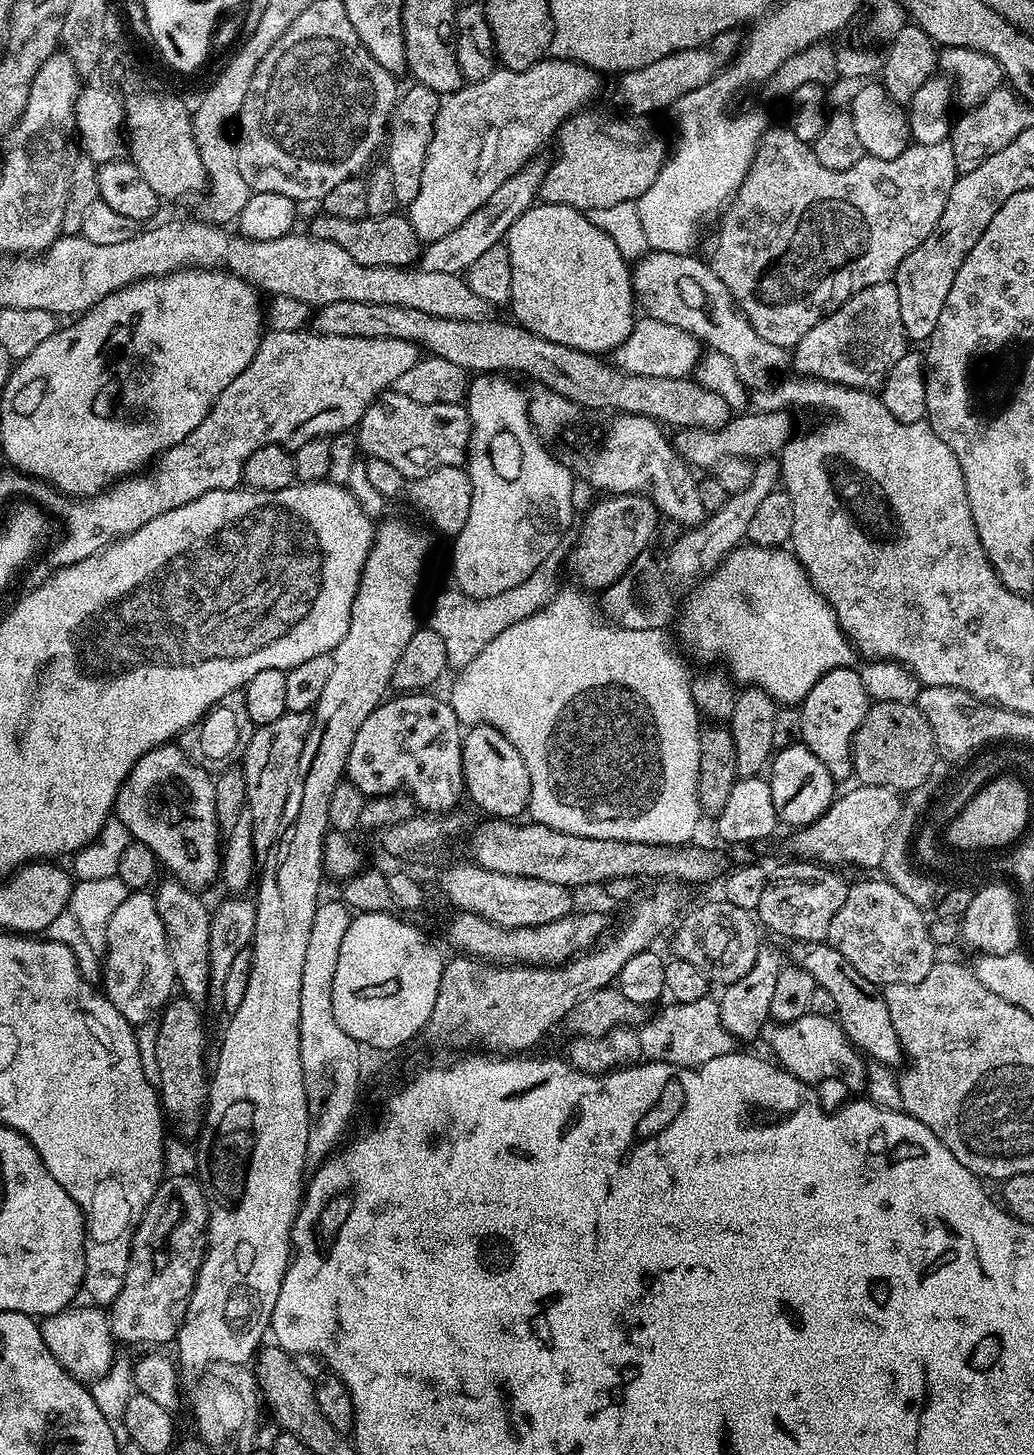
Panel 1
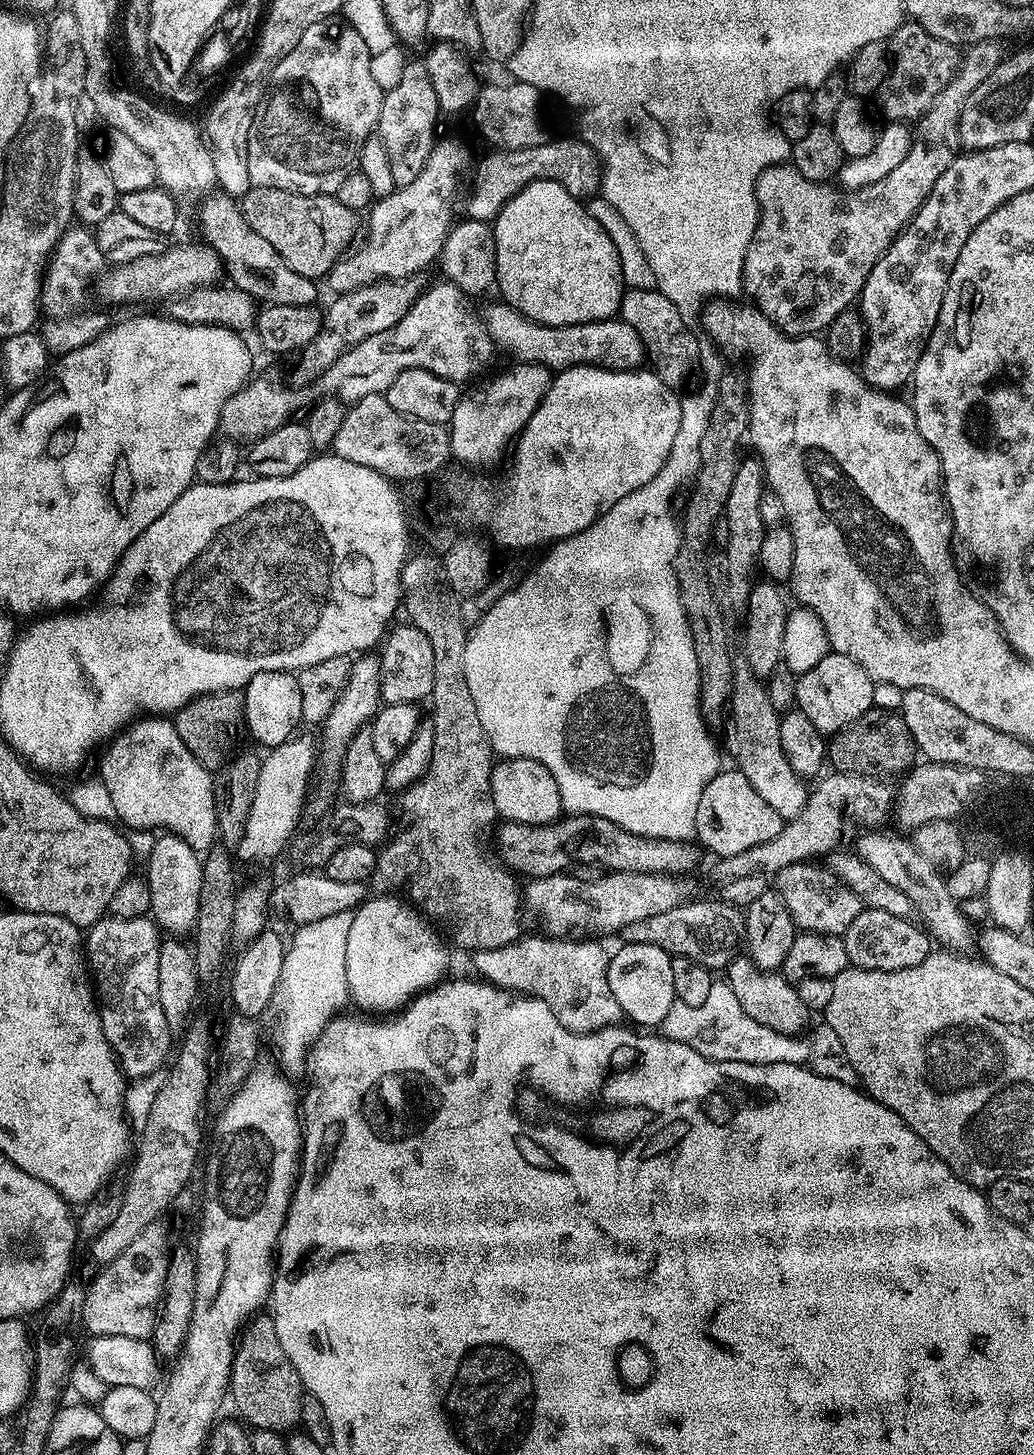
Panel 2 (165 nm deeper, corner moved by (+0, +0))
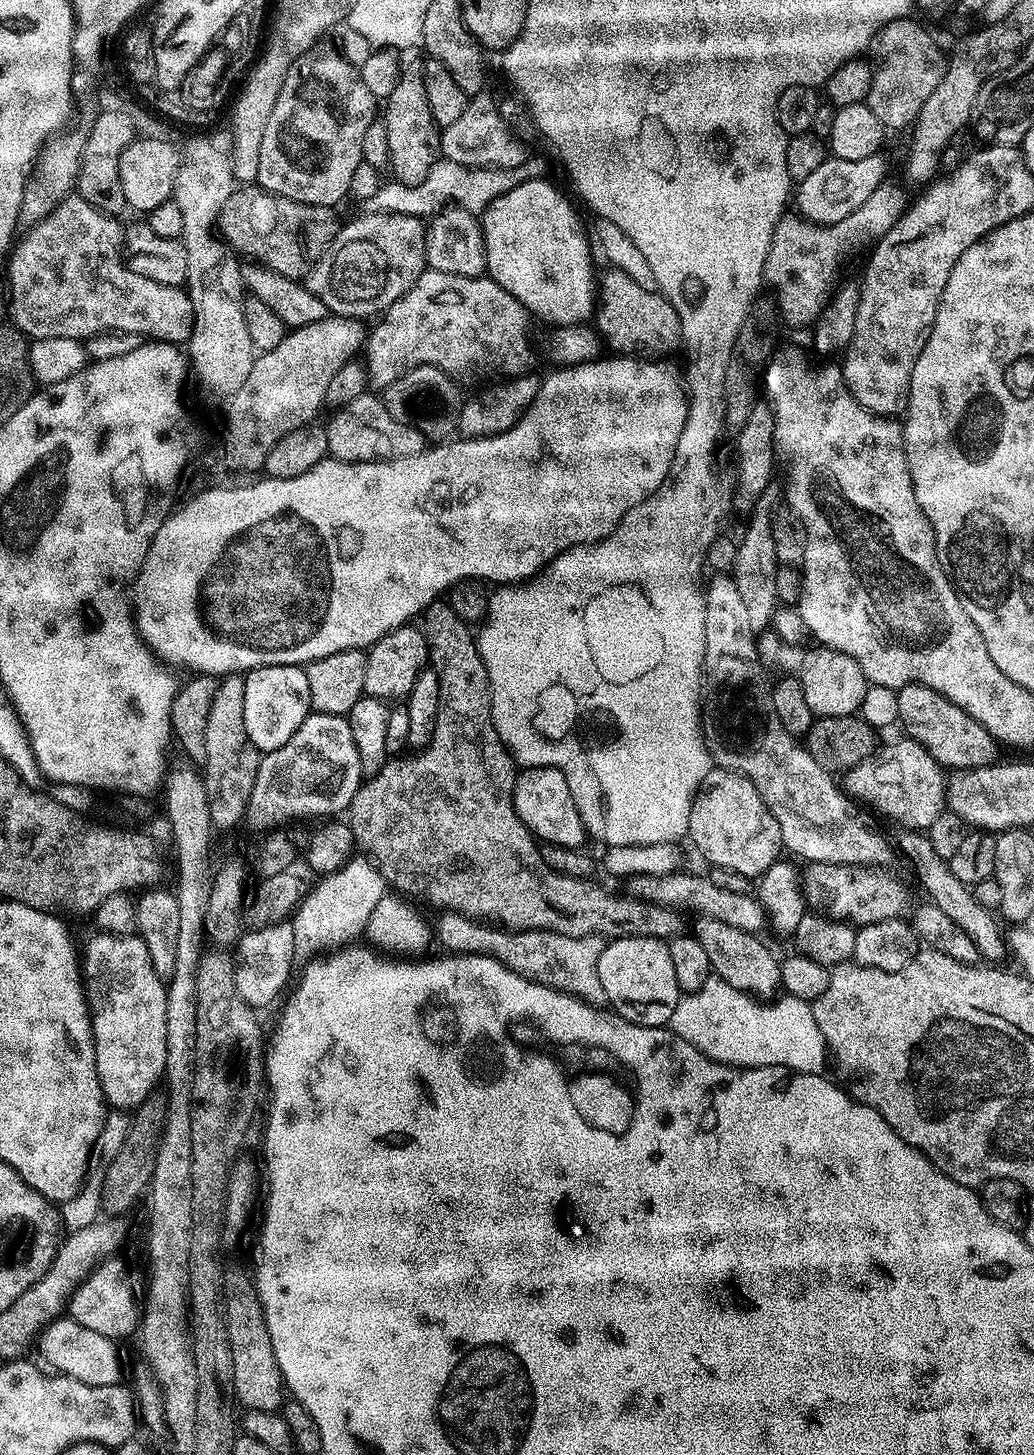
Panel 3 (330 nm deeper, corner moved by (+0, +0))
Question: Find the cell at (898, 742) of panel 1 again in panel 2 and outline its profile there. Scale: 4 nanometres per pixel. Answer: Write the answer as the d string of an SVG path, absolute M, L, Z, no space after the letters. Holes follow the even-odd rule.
M875 706L850 726L835 733L828 744L828 760L835 771L852 772L855 776L869 778L899 777L913 767L917 756L916 743L905 720L891 709Z

